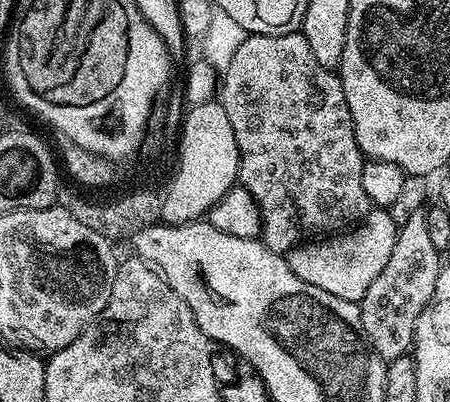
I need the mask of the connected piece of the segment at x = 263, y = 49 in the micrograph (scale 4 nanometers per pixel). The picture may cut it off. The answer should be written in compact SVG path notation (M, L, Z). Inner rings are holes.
M302 31L290 32L289 34L273 34L272 36L247 35L245 42L241 42L237 54L233 54L233 62L229 62L227 68L221 72L221 87L217 92L226 116L233 126L233 138L237 140L239 151L239 179L238 183L253 198L259 207L259 213L263 219L262 241L273 251L286 254L301 243L310 241L312 238L323 238L328 234L339 234L344 230L366 220L368 212L373 205L371 199L361 187L361 170L365 163L363 152L357 146L357 134L353 134L353 114L349 114L349 102L345 102L345 90L341 86L341 78L338 71L321 66L309 50L309 42L303 37Z

